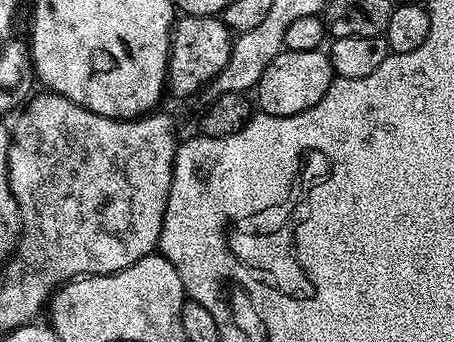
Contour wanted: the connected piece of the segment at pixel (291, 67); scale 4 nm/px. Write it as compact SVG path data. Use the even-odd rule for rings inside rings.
M323 50L310 53L294 53L293 51L281 51L270 65L266 65L266 73L256 82L254 88L255 106L263 114L277 115L278 117L290 117L302 113L306 109L316 107L322 97L326 97L326 89L330 89L334 72L332 62L328 60Z

